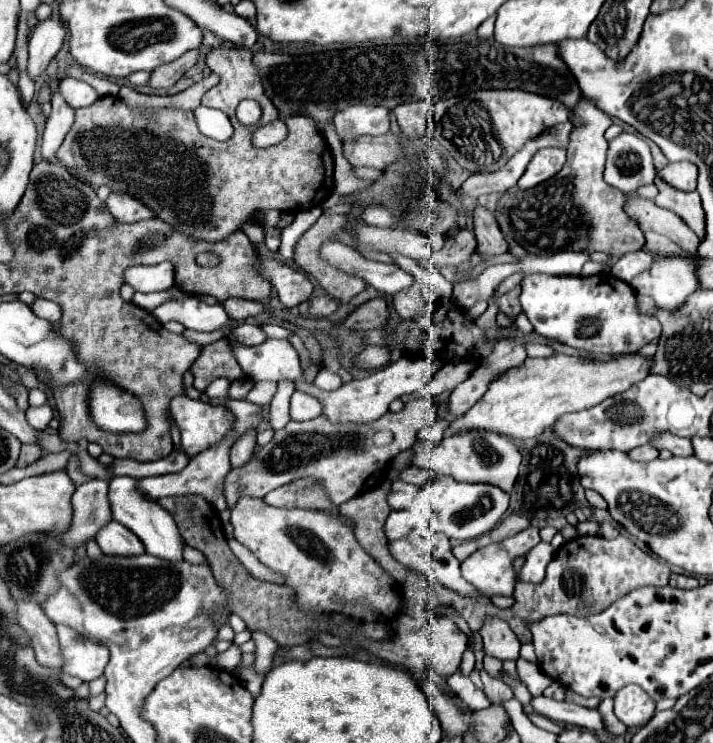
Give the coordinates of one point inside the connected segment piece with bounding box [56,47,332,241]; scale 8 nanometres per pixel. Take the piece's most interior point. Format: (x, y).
(207, 189)

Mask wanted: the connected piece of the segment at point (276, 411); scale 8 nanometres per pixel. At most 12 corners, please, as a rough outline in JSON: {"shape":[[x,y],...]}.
{"shape":[[280,381],[270,401],[270,425],[282,429],[288,421],[292,381]]}

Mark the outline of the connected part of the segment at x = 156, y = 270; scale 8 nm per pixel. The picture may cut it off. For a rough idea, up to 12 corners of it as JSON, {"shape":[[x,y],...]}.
{"shape":[[166,261],[128,267],[124,283],[138,293],[174,287],[174,267]]}

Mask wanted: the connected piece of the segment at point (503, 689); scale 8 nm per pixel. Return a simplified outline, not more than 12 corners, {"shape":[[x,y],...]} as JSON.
{"shape":[[484,669],[484,693],[492,705],[514,697],[512,689],[502,681],[492,679]]}

